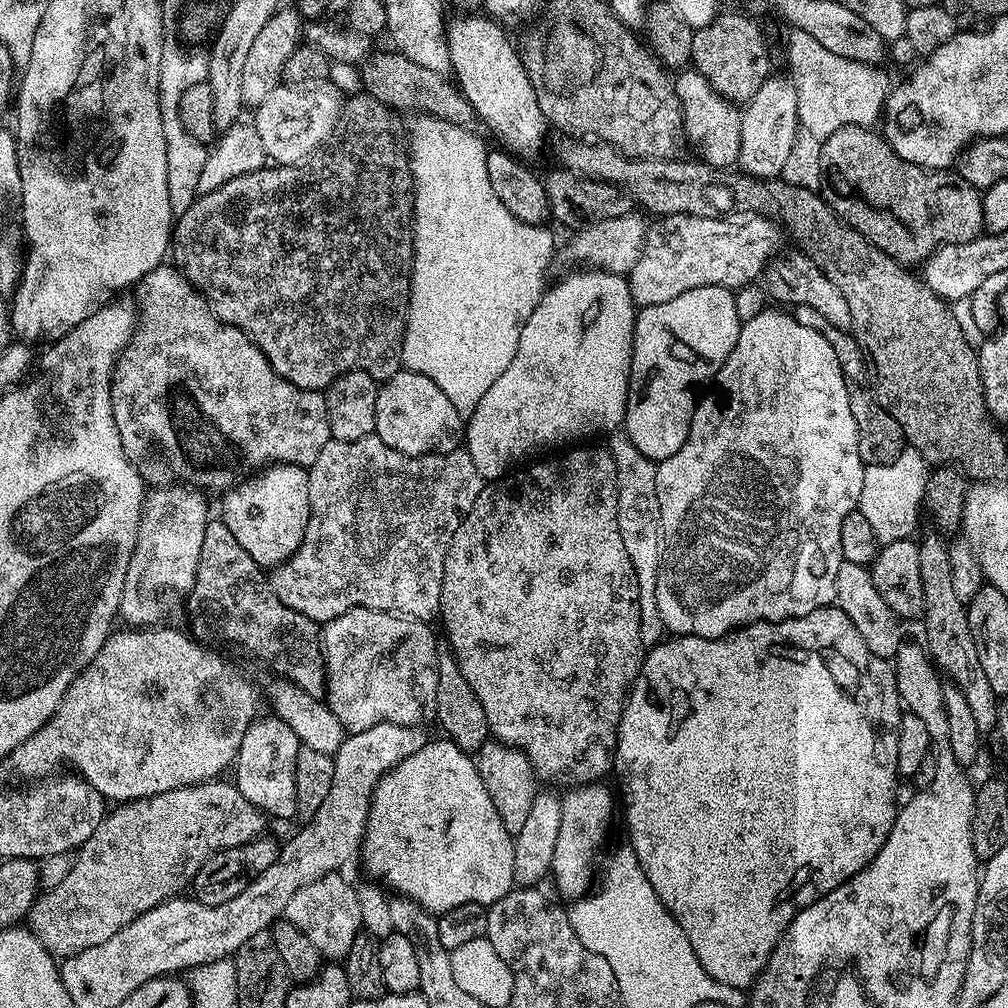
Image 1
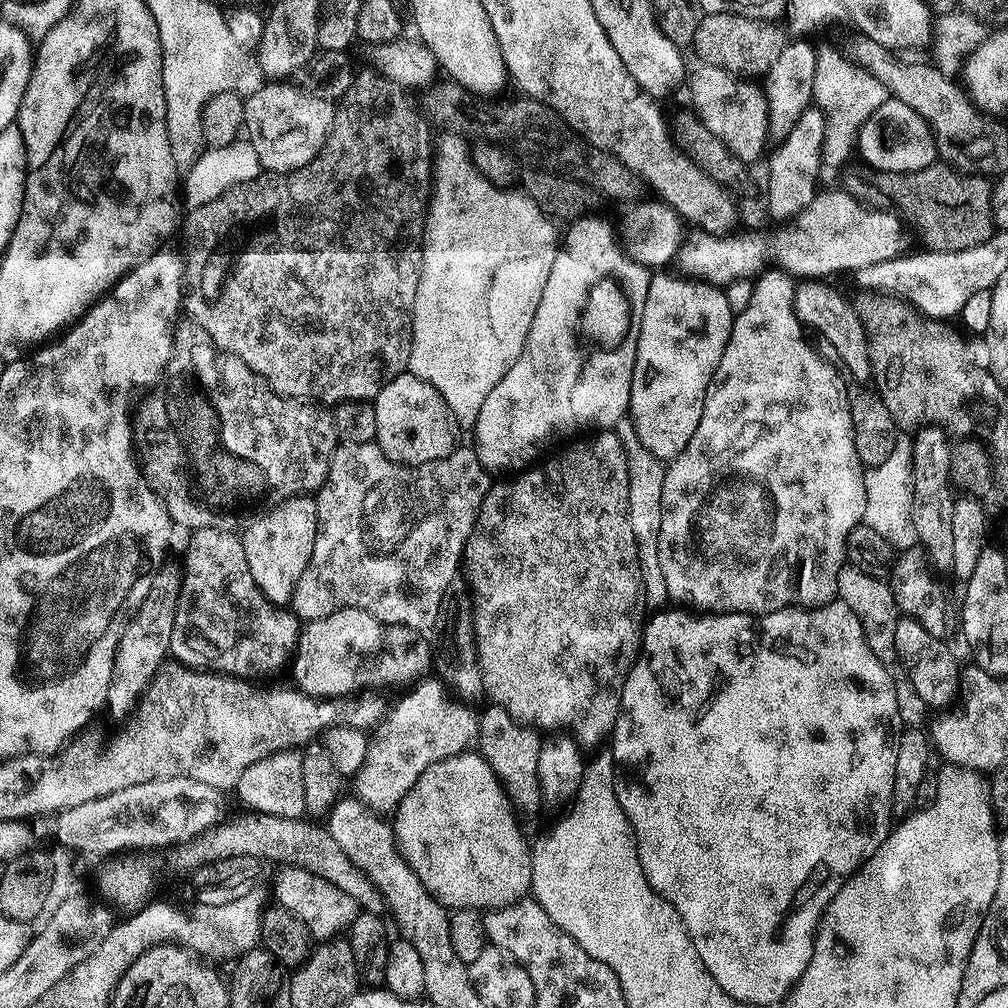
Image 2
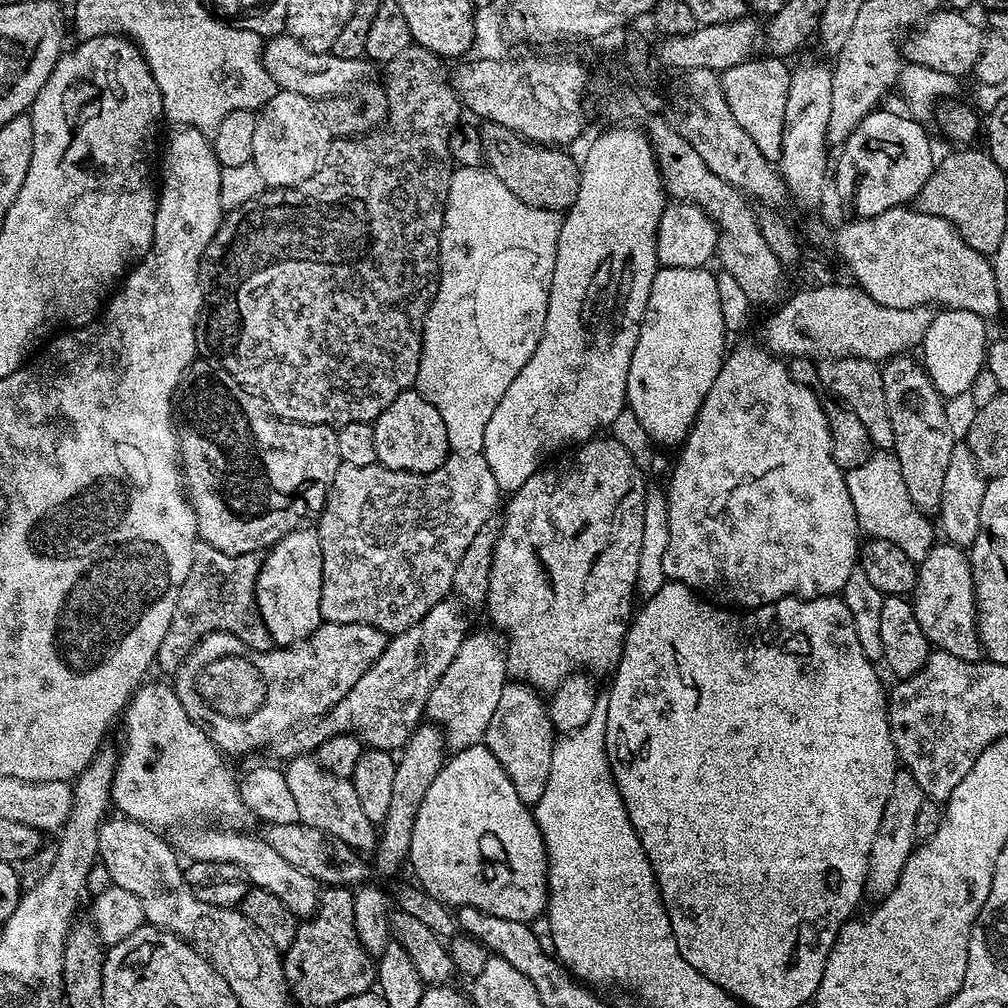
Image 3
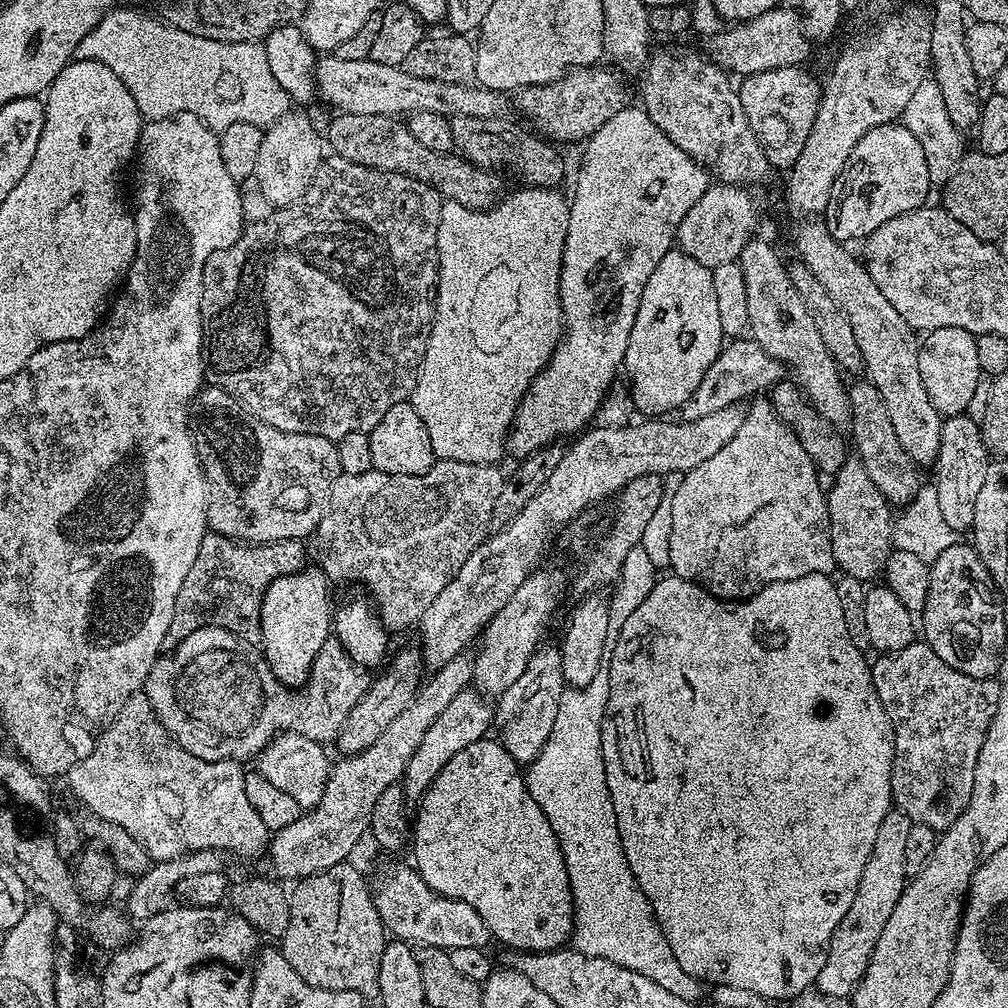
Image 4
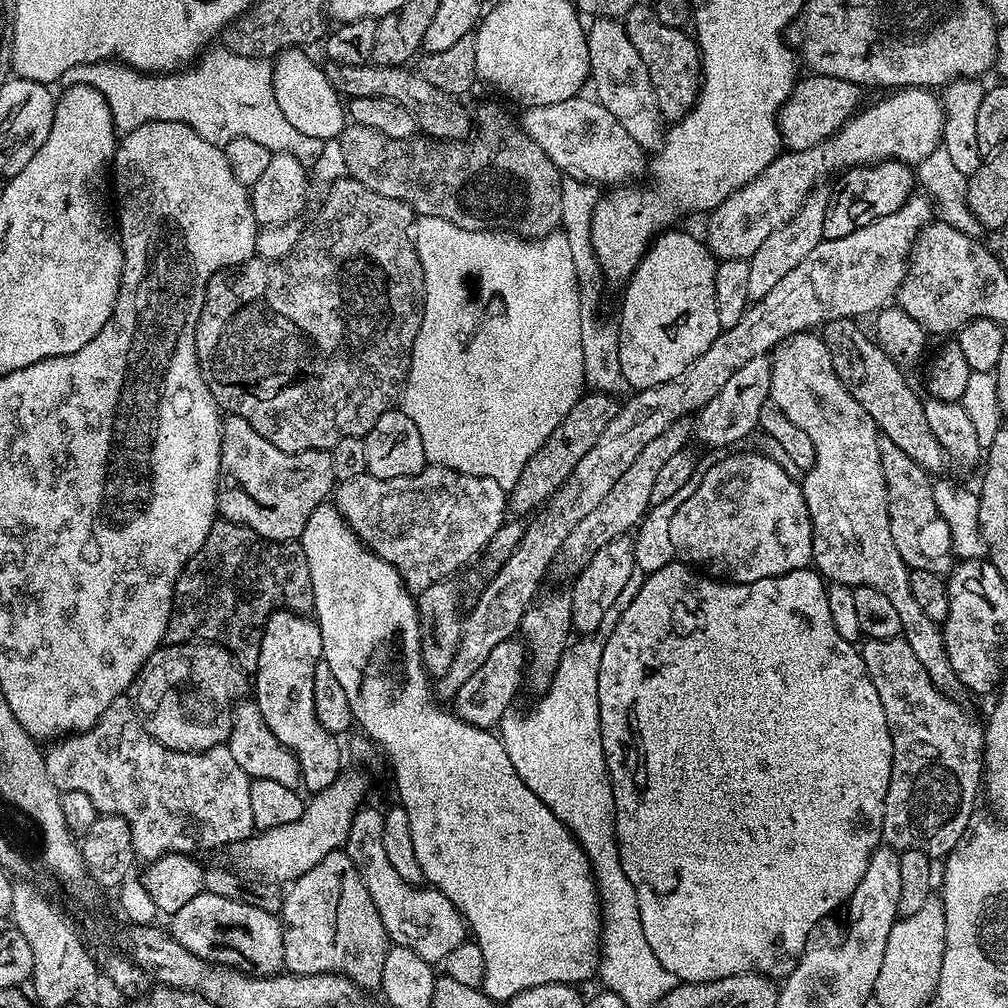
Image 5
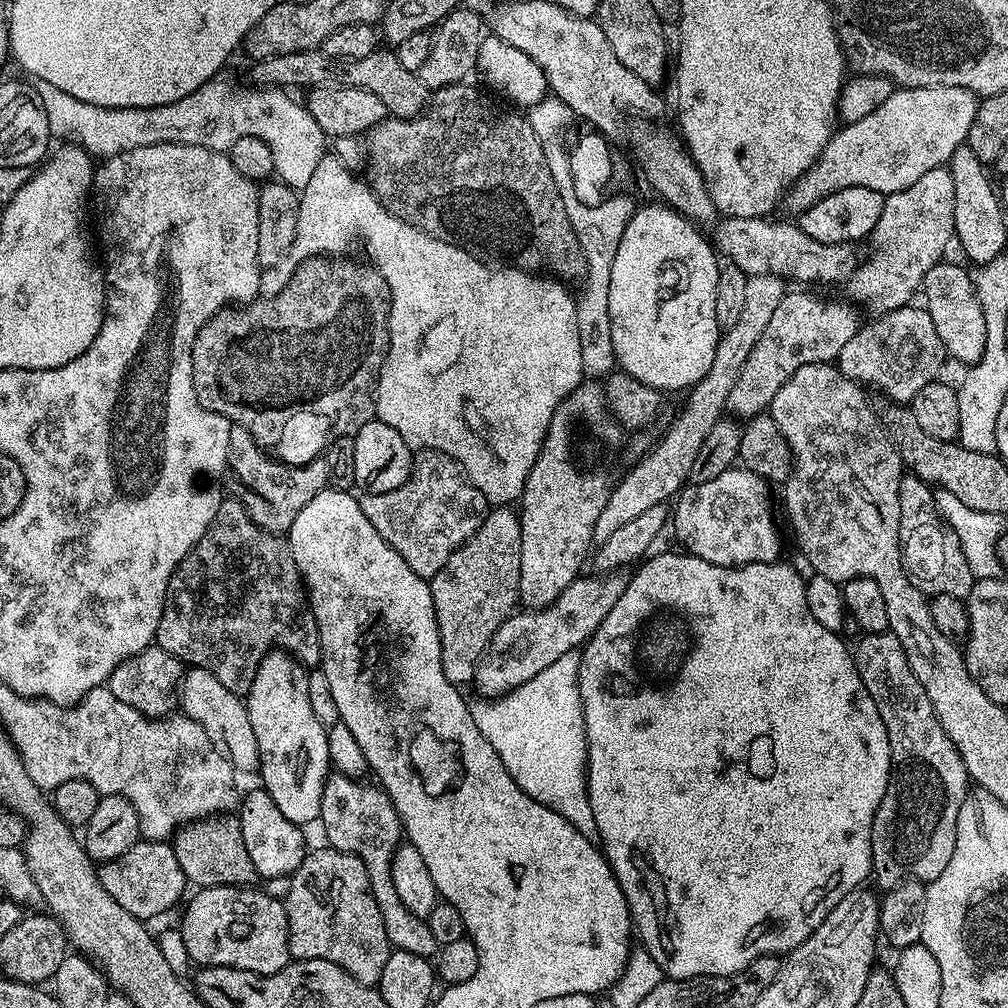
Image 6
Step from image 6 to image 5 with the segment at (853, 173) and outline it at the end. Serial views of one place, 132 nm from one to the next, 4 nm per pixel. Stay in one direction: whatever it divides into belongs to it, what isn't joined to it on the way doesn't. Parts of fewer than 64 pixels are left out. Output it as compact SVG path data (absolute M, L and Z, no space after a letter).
M901 88L893 91L885 100L880 100L870 108L865 107L852 117L848 123L840 127L830 138L826 138L818 146L810 146L810 150L781 151L779 156L758 174L746 186L742 186L726 202L712 209L707 217L706 243L713 256L721 261L730 259L747 260L778 230L780 224L790 222L798 214L802 202L811 194L827 176L835 177L849 168L859 168L861 164L881 164L884 160L900 160L909 166L915 166L926 158L935 148L941 147L944 139L944 107L940 105L939 95L927 88Z

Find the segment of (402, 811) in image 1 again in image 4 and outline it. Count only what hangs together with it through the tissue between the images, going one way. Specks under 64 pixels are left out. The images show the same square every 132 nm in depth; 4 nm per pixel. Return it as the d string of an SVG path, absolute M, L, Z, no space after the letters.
M485 738L466 746L466 750L454 754L454 758L450 758L450 762L446 762L446 766L440 771L438 778L434 778L434 782L428 787L428 793L420 799L418 811L420 813L416 816L416 822L414 818L414 831L410 836L410 849L412 848L413 854L416 855L414 867L426 882L426 886L430 886L438 894L449 896L458 902L466 902L466 906L474 906L474 910L478 910L478 914L482 914L482 922L486 922L489 933L495 939L497 936L501 940L500 944L505 948L513 948L518 952L552 952L569 943L573 929L572 923L576 915L572 905L570 878L566 874L564 855L558 846L558 838L554 834L550 822L546 822L546 814L542 814L542 806L538 806L538 802L534 802L534 798L530 798L530 790L521 765L517 764L516 759L500 743L495 739Z

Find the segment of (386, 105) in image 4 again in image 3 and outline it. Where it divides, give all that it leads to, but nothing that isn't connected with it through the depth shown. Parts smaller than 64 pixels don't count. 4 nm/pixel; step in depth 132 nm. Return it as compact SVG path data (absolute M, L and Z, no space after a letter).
M287 34L269 39L261 56L263 65L266 66L270 78L274 79L277 89L302 94L303 97L311 97L315 100L347 95L373 77L374 66L371 61L364 58L338 58L332 53L312 52Z

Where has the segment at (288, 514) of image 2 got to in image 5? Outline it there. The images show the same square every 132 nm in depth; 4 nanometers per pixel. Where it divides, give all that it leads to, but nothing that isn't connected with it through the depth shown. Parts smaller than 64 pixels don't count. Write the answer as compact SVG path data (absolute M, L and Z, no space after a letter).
M277 610L270 614L270 618L264 627L262 642L258 650L258 666L254 673L254 699L258 710L262 714L262 722L294 754L294 758L300 767L300 780L309 788L309 793L315 794L326 790L340 776L340 744L333 733L327 732L316 713L314 706L314 670L324 658L322 646L322 634L320 625L311 615L299 616L289 610Z

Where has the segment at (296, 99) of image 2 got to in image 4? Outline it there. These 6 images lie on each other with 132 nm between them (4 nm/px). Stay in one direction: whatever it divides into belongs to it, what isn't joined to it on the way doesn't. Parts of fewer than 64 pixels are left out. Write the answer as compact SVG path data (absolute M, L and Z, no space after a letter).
M290 110L285 116L268 125L264 129L262 146L258 149L254 184L276 208L287 208L289 204L296 204L303 198L326 155L321 133L320 136L316 133L311 118L304 112L306 111Z

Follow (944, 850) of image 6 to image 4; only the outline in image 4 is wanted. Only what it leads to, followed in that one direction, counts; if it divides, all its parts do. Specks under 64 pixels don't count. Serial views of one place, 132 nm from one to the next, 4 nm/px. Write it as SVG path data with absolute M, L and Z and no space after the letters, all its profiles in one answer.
M917 642L901 652L875 658L870 666L874 690L890 718L894 734L892 798L895 807L905 812L913 824L947 830L970 802L972 771L998 706L999 683L995 679L970 678L970 674L962 674L954 670L954 666L946 666L946 662L942 662L942 658L938 658L926 642Z

